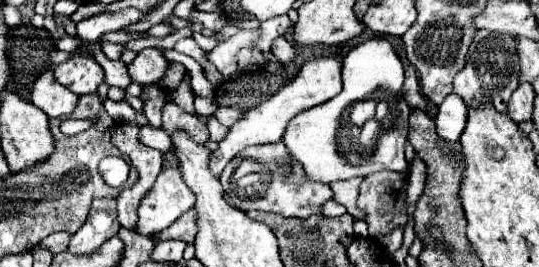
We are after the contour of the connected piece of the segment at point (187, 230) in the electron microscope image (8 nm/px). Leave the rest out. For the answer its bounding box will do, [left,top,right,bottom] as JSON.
[149,210,197,244]

